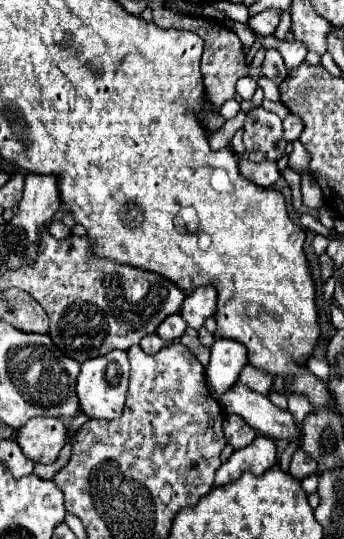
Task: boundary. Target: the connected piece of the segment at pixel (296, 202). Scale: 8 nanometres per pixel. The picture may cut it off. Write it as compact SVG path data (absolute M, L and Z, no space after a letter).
M287 167L283 171L283 177L291 187L292 191L292 206L295 211L299 210L302 206L302 193L301 193L301 177L298 173Z

